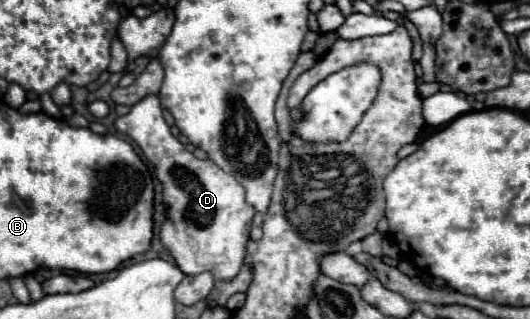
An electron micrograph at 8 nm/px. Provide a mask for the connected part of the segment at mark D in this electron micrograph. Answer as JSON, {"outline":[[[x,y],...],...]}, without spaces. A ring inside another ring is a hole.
{"outline":[[[158,95],[154,99],[140,99],[130,111],[114,121],[118,133],[128,135],[154,167],[156,177],[164,183],[166,219],[160,227],[160,241],[172,255],[174,263],[186,275],[210,271],[214,279],[232,279],[238,275],[254,207],[246,201],[244,187],[210,159],[196,159],[170,131],[162,117]]]}

